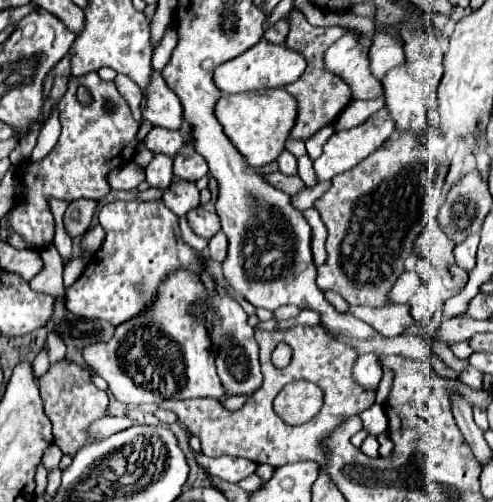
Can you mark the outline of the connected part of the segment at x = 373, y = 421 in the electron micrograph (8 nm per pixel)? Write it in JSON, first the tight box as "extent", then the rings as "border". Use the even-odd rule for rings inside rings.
{"extent":[359,403,387,435],"border":[[[373,403],[373,405],[371,405],[369,409],[365,409],[359,417],[361,417],[361,421],[363,421],[363,427],[365,427],[371,435],[387,433],[387,415],[385,415],[383,405]]]}

